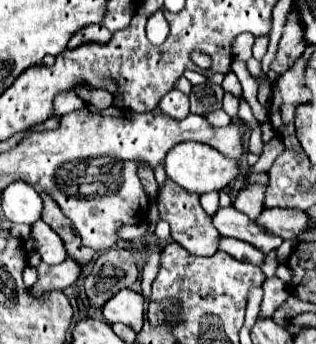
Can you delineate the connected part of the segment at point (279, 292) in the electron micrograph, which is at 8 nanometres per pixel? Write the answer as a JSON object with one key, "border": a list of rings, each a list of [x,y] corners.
{"border":[[[269,277],[263,281],[263,303],[261,303],[261,311],[259,317],[271,317],[275,313],[275,309],[291,295],[287,283],[283,283],[277,277]]]}

